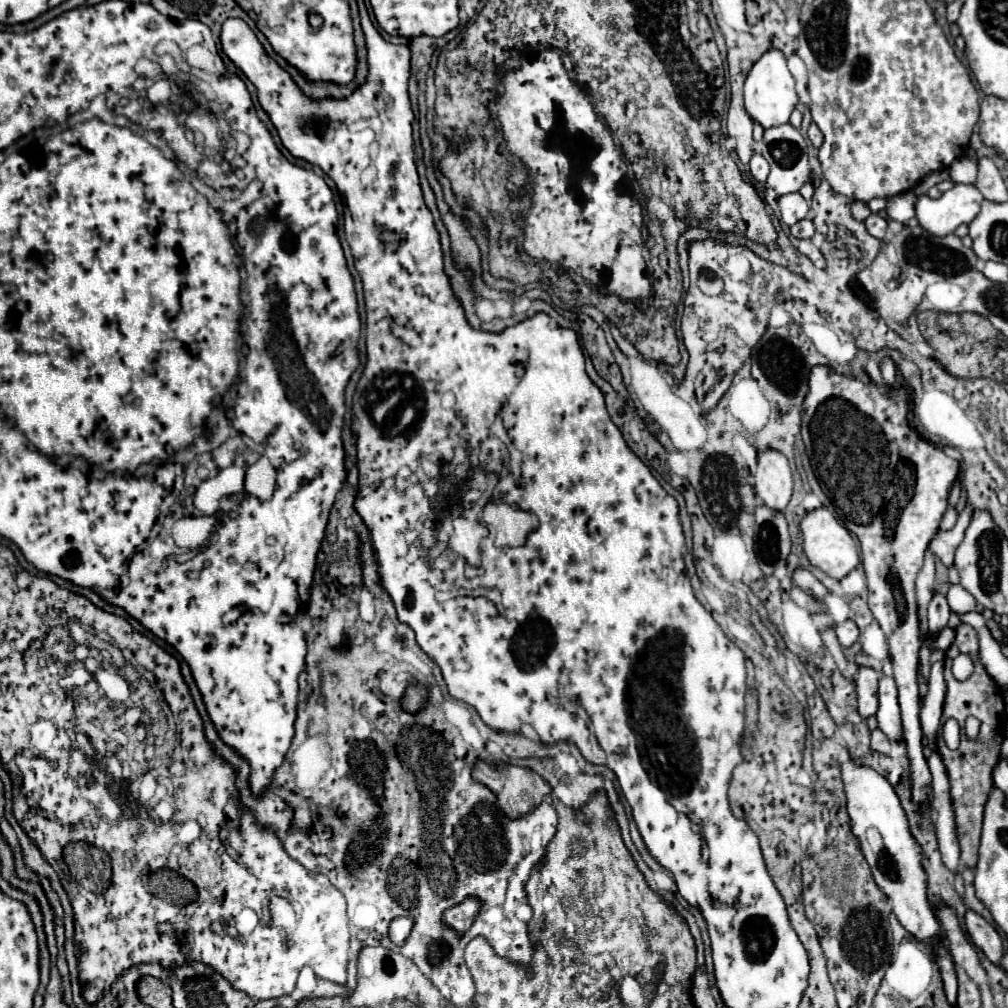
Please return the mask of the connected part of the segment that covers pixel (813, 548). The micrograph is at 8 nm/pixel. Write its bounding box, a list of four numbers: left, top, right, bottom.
[800,507,860,579]

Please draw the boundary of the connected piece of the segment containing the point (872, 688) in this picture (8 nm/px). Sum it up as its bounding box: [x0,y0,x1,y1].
[856,667,880,719]

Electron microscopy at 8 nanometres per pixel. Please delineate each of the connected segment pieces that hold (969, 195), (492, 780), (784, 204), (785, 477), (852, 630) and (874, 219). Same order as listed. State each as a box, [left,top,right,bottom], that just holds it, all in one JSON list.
[[916,183,984,237],[472,760,552,817],[778,193,808,225],[756,451,792,513],[834,621,860,647],[864,213,888,239]]

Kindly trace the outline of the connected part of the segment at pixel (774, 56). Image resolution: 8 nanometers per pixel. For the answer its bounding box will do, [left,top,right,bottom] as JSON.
[744,49,798,129]

